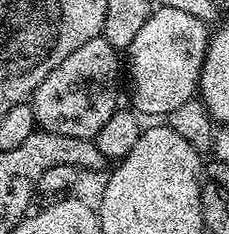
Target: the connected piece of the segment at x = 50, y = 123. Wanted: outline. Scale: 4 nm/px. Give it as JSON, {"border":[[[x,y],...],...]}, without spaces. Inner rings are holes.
{"border":[[[101,35],[73,51],[42,80],[31,96],[38,128],[51,134],[92,140],[118,110],[119,65],[121,69],[118,52]]]}

